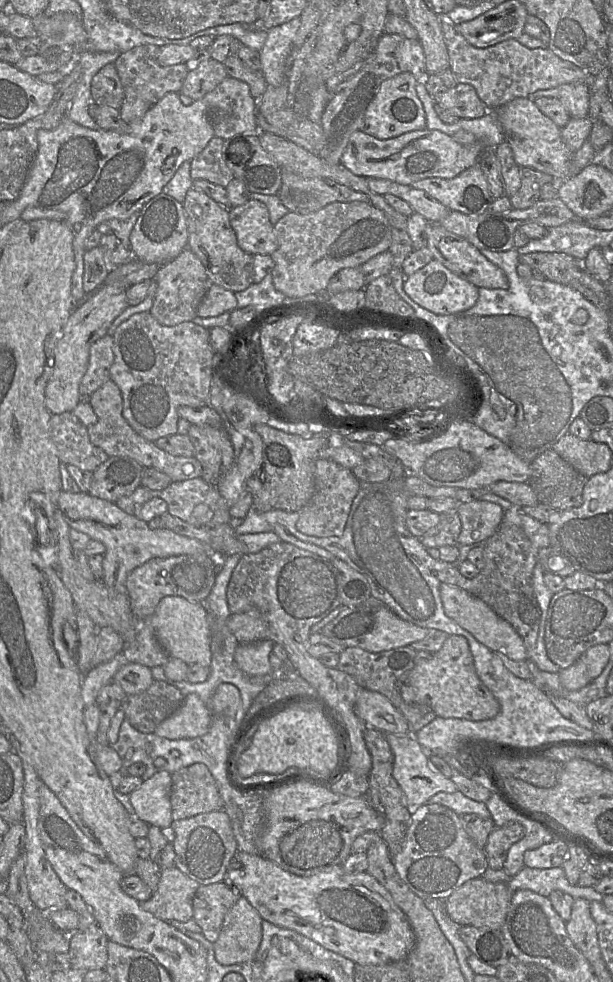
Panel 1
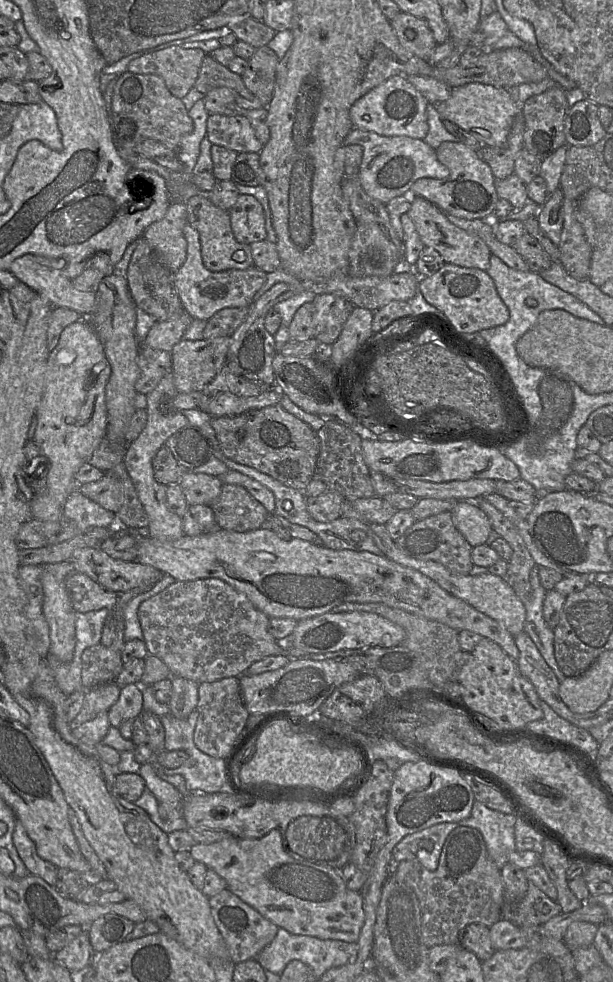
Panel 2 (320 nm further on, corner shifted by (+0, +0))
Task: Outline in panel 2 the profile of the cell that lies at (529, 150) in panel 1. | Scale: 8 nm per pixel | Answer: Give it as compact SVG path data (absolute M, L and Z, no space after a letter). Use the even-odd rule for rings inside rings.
M468 83L451 89L450 96L436 105L442 120L449 120L474 135L483 145L500 147L507 141L513 120L521 106L505 88L481 83Z

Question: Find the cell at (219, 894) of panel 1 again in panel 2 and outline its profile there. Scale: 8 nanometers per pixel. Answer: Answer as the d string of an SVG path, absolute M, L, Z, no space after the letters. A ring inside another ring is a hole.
M228 888L208 898L214 922L225 941L231 962L237 964L255 959L275 938L279 927L242 901Z

